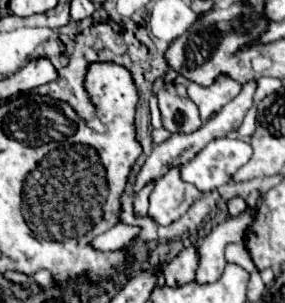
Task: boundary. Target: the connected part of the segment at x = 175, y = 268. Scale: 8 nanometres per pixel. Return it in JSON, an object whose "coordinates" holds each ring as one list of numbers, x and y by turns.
{"coordinates":[[190,245,164,265,166,283,172,287,186,285,188,281,194,281,196,269,198,269,198,251,194,245]]}

